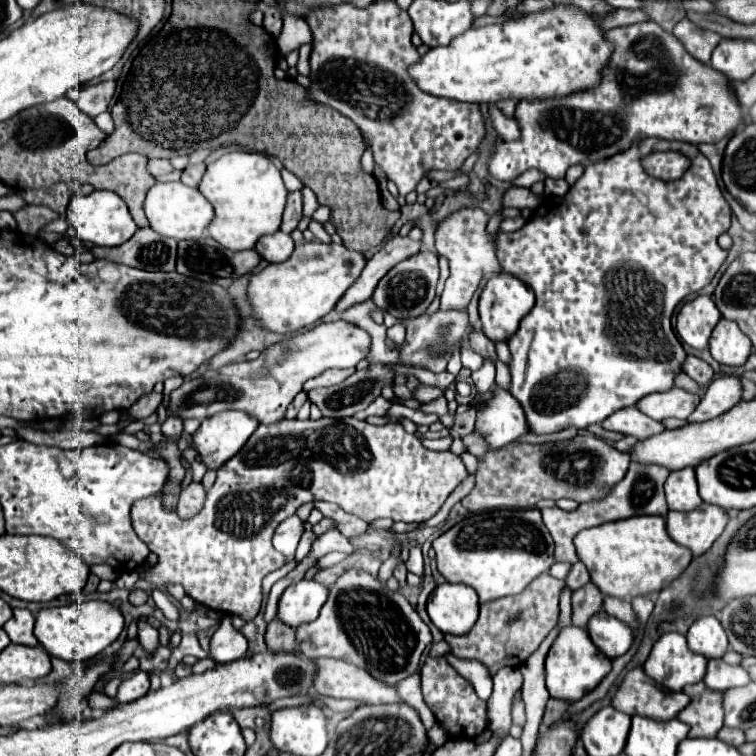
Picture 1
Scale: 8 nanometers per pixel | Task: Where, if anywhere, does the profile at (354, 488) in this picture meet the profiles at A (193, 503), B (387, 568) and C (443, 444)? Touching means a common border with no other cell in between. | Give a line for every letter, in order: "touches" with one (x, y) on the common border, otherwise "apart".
A: touches (194, 513)
B: apart
C: touches (430, 449)

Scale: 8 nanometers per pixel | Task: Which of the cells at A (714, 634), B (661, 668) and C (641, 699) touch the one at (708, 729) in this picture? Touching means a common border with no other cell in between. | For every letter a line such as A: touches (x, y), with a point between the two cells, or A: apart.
A: apart
B: touches (692, 683)
C: touches (687, 704)

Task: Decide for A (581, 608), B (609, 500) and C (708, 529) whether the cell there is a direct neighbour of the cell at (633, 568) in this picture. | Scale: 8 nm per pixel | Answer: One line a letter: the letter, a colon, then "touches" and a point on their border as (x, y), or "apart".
A: touches (598, 587)
B: touches (607, 522)
C: touches (675, 540)

